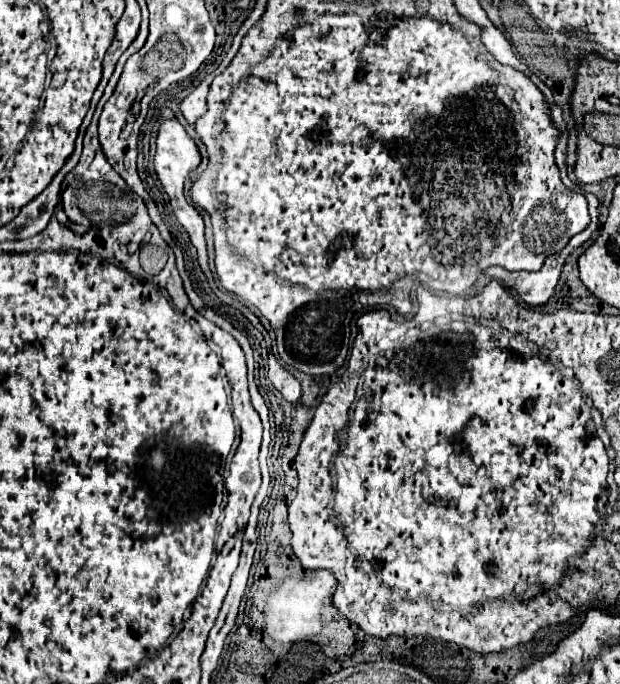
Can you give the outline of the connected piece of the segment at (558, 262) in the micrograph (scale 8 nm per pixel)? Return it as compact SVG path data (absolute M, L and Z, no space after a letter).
M588 226L584 232L576 234L560 254L546 258L544 266L538 272L524 272L524 270L522 272L508 272L500 266L492 266L484 274L488 274L494 280L500 280L504 286L516 290L520 294L520 298L524 302L528 302L530 306L544 306L554 296L564 260L572 254L572 250L576 250L578 246L588 242L594 230L596 228Z

